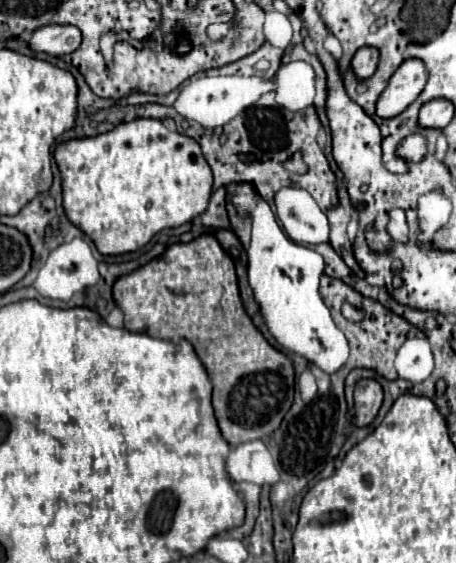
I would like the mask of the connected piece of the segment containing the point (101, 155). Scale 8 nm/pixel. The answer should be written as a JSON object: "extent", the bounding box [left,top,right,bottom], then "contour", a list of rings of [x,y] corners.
{"extent":[53,118,213,254],"contour":[[[137,118],[93,138],[63,142],[55,148],[53,156],[63,178],[67,218],[95,242],[101,254],[127,254],[143,248],[157,232],[181,226],[203,214],[211,198],[213,172],[201,146],[193,138],[169,130],[161,120]]]}

